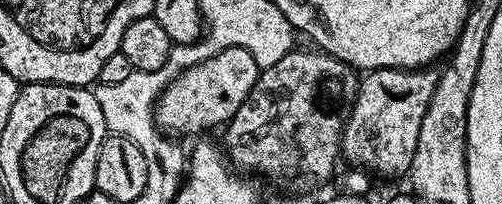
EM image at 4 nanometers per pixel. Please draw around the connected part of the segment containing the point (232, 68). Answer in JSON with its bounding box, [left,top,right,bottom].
[153,48,258,138]

